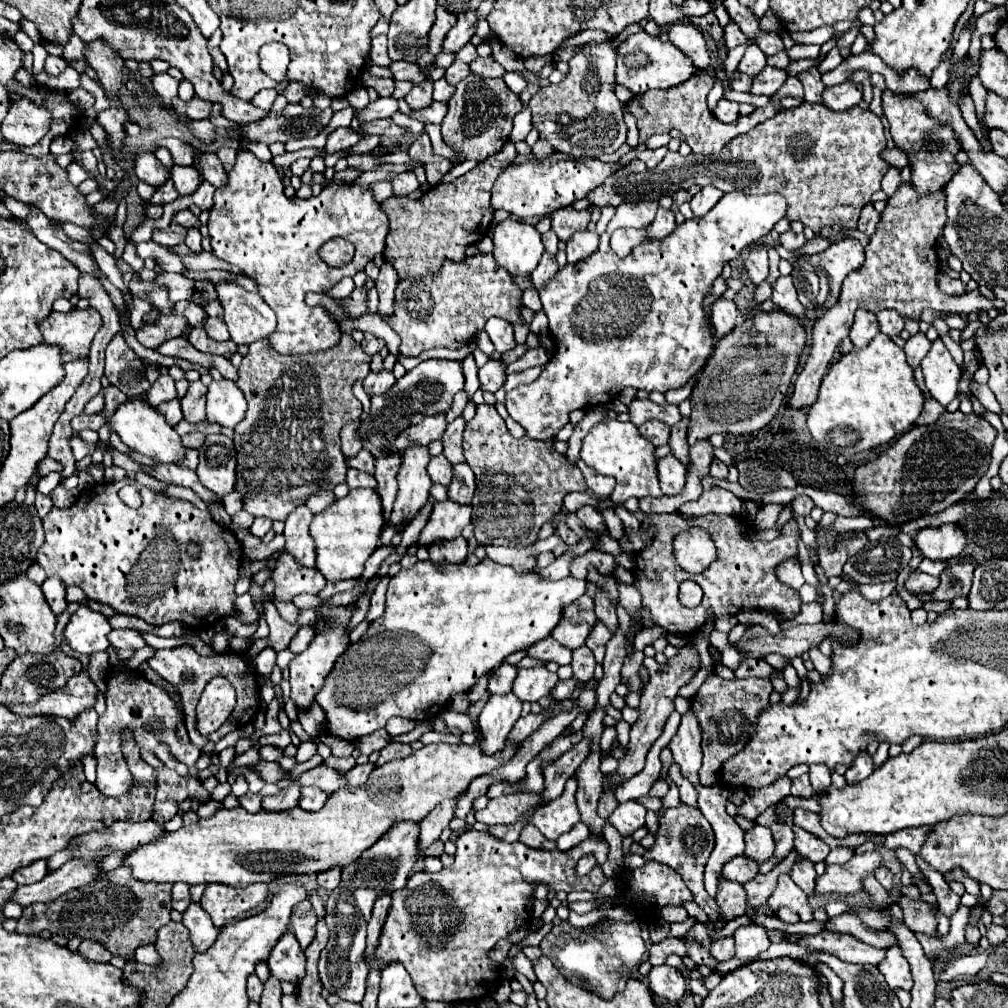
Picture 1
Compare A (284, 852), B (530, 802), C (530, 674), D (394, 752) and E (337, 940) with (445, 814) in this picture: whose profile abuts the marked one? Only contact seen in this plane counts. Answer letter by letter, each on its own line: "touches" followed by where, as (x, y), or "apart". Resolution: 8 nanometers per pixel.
A: touches (436, 805)
B: apart
C: apart
D: apart
E: touches (418, 840)

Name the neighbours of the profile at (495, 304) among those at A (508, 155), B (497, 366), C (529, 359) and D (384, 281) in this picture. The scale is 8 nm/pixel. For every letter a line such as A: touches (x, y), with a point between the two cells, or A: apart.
A: touches (433, 274)
B: apart
C: apart
D: touches (394, 301)

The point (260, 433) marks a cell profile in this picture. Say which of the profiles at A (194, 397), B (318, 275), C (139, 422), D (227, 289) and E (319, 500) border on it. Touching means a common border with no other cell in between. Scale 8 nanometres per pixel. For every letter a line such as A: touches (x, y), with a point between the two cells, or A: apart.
A: apart
B: touches (305, 352)
C: apart
D: touches (258, 339)
E: touches (315, 492)

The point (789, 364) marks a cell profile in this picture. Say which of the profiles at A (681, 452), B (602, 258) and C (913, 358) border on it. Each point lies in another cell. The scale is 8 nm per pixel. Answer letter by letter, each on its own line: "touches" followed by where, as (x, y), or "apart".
A: touches (686, 433)
B: touches (706, 360)
C: apart

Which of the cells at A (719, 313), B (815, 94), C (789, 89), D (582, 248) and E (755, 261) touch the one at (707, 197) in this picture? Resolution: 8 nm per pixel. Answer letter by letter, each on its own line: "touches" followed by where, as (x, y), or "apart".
A: apart
B: apart
C: apart
D: apart
E: apart

